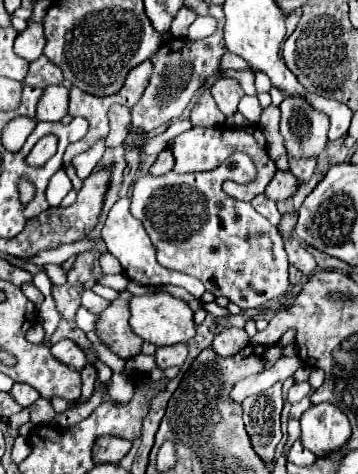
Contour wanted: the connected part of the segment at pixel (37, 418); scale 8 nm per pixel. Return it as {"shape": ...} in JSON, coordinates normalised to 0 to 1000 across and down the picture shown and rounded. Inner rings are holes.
{"shape":[[[106,842],[78,863],[84,863],[84,892],[89,897],[137,895],[154,882],[154,867],[140,846]]]}

